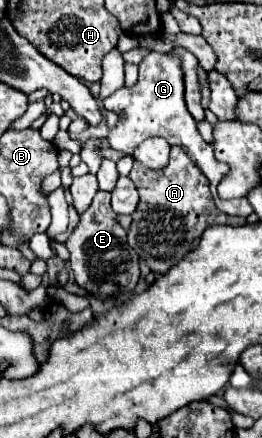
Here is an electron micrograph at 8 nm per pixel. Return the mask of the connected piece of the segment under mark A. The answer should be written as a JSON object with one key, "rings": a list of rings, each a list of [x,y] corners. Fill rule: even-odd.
{"rings":[[[180,148],[170,150],[170,160],[164,170],[148,170],[144,164],[134,162],[130,180],[140,192],[140,204],[132,214],[132,226],[128,232],[128,244],[146,260],[150,270],[160,276],[170,266],[184,258],[198,244],[202,232],[212,224],[246,224],[246,218],[228,216],[214,206],[210,196],[208,178]]]}

